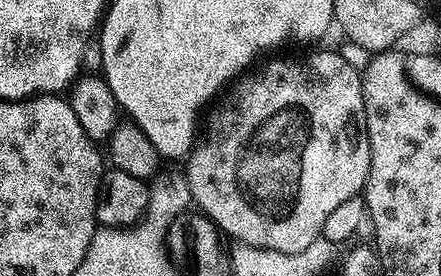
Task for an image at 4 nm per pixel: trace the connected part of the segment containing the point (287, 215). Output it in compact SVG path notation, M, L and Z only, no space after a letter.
M337 49L313 51L306 59L273 59L270 63L263 64L262 67L256 67L246 70L232 80L220 92L216 102L208 108L209 116L207 116L207 111L203 119L203 126L183 163L185 183L189 187L196 210L207 216L230 240L255 245L259 249L271 249L279 253L299 253L299 249L307 249L307 245L311 245L311 241L321 238L321 230L327 221L327 216L342 201L348 201L350 197L361 195L364 192L369 172L369 142L367 141L361 71L348 64L341 56L340 50Z

